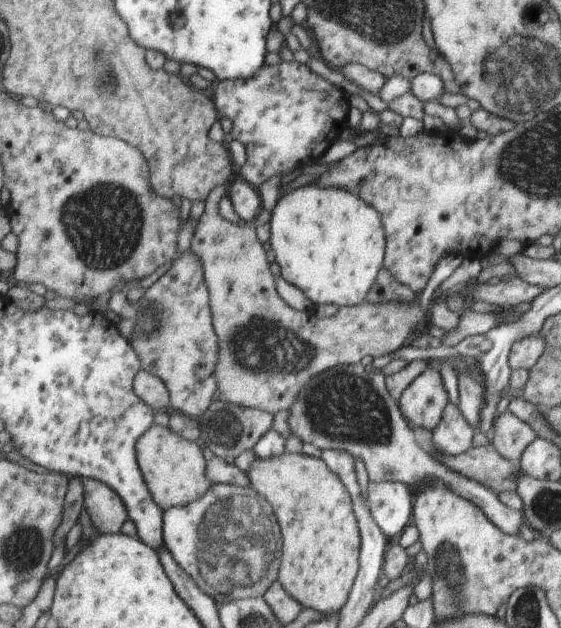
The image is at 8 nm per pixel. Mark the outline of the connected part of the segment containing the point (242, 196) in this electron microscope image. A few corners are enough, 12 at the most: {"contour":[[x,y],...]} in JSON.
{"contour":[[236,177],[228,197],[234,211],[253,223],[262,211],[257,187]]}

